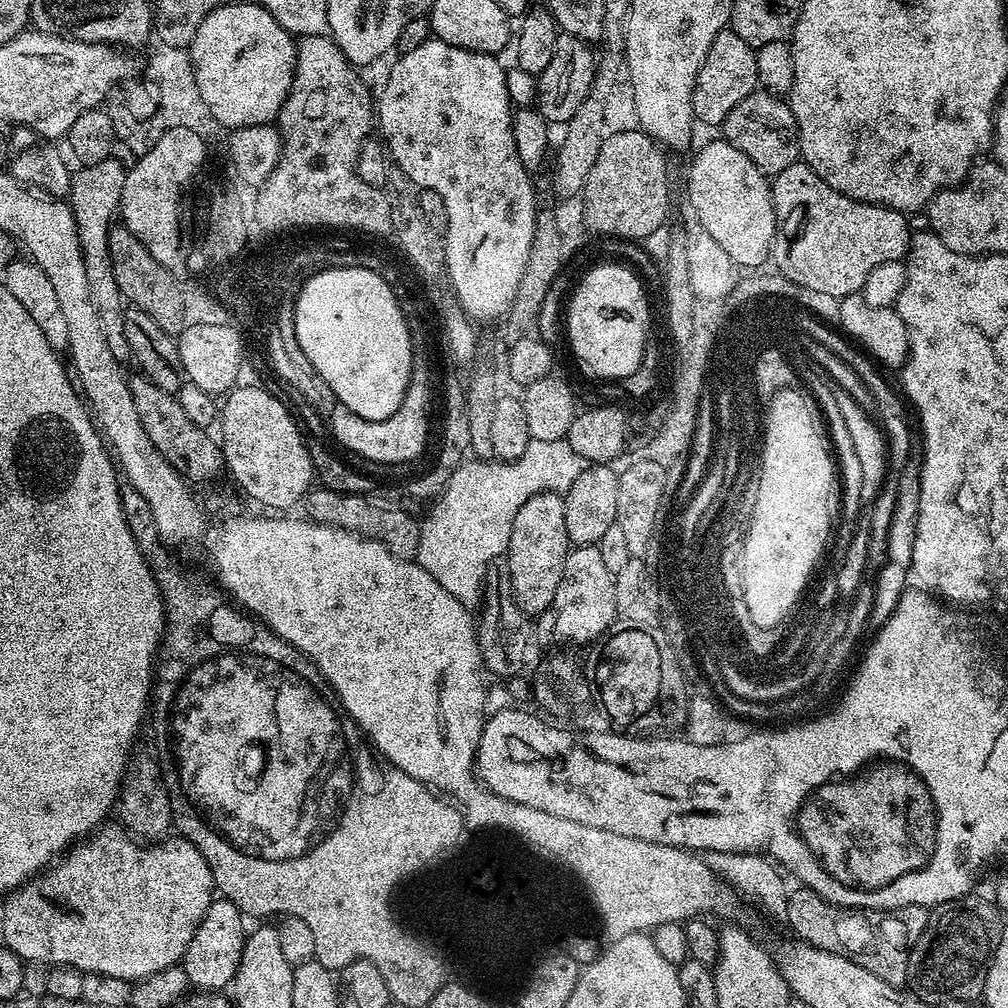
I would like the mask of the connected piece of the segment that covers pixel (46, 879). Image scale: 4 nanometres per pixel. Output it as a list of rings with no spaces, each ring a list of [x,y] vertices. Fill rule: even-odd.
[[[101,826],[96,829],[95,832],[90,836],[84,837],[83,840],[72,845],[67,852],[63,853],[49,867],[47,870],[40,873],[39,876],[33,876],[32,879],[28,880],[20,888],[16,889],[15,892],[8,893],[6,899],[3,901],[2,911],[5,914],[3,919],[3,933],[5,934],[5,942],[3,947],[9,948],[15,956],[19,956],[21,960],[27,962],[32,966],[55,966],[60,969],[62,968],[75,968],[77,972],[81,974],[87,974],[90,972],[97,972],[103,976],[109,976],[110,978],[122,978],[129,982],[139,982],[150,978],[150,974],[158,974],[158,970],[166,970],[167,968],[177,967],[183,961],[184,955],[186,954],[186,946],[190,946],[190,938],[194,938],[194,930],[198,930],[198,922],[202,922],[202,918],[206,914],[206,910],[212,905],[214,899],[214,885],[212,883],[212,875],[210,874],[210,866],[206,862],[206,858],[202,858],[200,851],[194,847],[189,840],[183,838],[175,838],[176,840],[168,840],[169,838],[161,839],[159,842],[152,842],[145,846],[143,843],[137,842],[135,839],[130,838],[129,833],[125,831],[123,827],[116,826],[116,828],[108,828],[109,826]]]

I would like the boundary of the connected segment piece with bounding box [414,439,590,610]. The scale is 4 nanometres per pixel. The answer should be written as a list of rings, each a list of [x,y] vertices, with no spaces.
[[[567,439],[555,440],[554,442],[542,442],[541,440],[532,440],[526,450],[522,450],[522,454],[516,460],[501,460],[499,458],[468,458],[463,461],[457,471],[450,478],[448,485],[445,486],[443,492],[438,499],[431,505],[432,513],[428,517],[423,517],[420,525],[420,537],[418,538],[418,550],[414,557],[415,563],[424,567],[434,578],[434,582],[438,582],[438,586],[442,586],[442,590],[446,590],[446,594],[454,594],[454,598],[458,598],[458,602],[462,602],[462,606],[469,610],[479,609],[484,602],[484,579],[491,566],[494,558],[505,555],[510,542],[510,530],[514,526],[514,514],[518,514],[518,510],[522,510],[522,502],[526,502],[530,498],[534,498],[534,494],[539,492],[558,492],[565,493],[569,486],[578,479],[578,474],[582,474],[589,468],[589,462],[586,458],[582,458],[582,454],[574,451],[574,446],[568,444]]]

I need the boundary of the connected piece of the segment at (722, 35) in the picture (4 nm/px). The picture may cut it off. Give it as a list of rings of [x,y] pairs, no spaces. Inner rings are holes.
[[[731,30],[719,32],[710,42],[710,50],[698,70],[698,78],[692,95],[692,115],[704,124],[723,125],[726,114],[746,98],[746,94],[757,91],[758,62],[756,49]]]

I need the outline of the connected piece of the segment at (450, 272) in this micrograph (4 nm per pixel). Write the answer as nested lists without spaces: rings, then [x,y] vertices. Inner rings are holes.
[[[430,39],[426,42],[422,42],[422,46],[418,46],[418,50],[410,50],[409,52],[403,53],[399,57],[397,64],[390,72],[390,76],[386,81],[385,89],[379,92],[378,100],[380,100],[380,108],[378,104],[378,132],[384,135],[384,140],[388,143],[388,150],[386,149],[387,155],[390,157],[391,163],[396,165],[405,172],[406,177],[413,180],[417,184],[418,188],[423,190],[429,188],[434,190],[434,194],[442,194],[442,202],[446,202],[446,218],[448,219],[448,226],[442,233],[444,248],[445,248],[445,269],[447,279],[452,279],[452,288],[456,291],[455,299],[463,309],[463,315],[467,317],[469,321],[478,322],[481,320],[482,323],[488,324],[491,320],[503,321],[507,317],[508,312],[512,308],[514,302],[514,294],[518,294],[518,282],[522,282],[522,274],[526,270],[526,262],[530,258],[530,246],[532,245],[532,239],[534,238],[534,230],[536,229],[536,213],[538,211],[538,204],[536,204],[536,192],[532,189],[533,177],[528,171],[522,166],[522,162],[518,158],[518,150],[514,146],[514,138],[512,137],[512,125],[510,123],[510,101],[508,98],[508,74],[505,65],[500,65],[495,55],[486,52],[471,52],[465,48],[459,48],[458,46],[450,46],[446,42],[442,42],[438,39]]]

